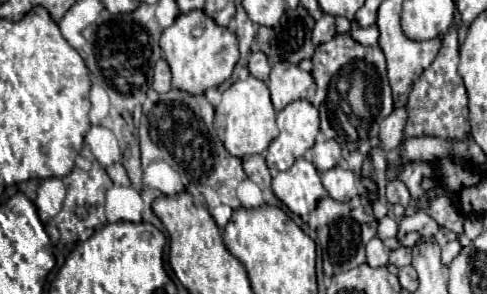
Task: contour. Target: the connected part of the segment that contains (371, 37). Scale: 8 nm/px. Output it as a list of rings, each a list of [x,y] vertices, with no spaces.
[[[351,21],[351,35],[355,37],[355,41],[359,41],[361,45],[377,45],[377,37],[379,37],[379,31],[375,27],[369,27],[369,29],[359,29],[359,25],[355,21]]]

